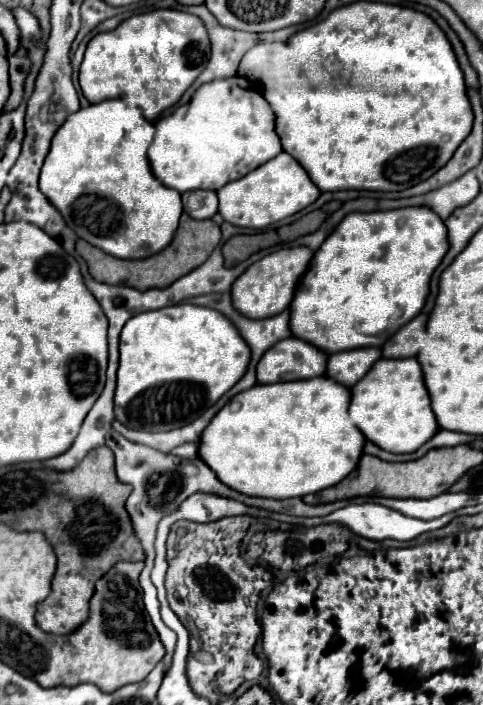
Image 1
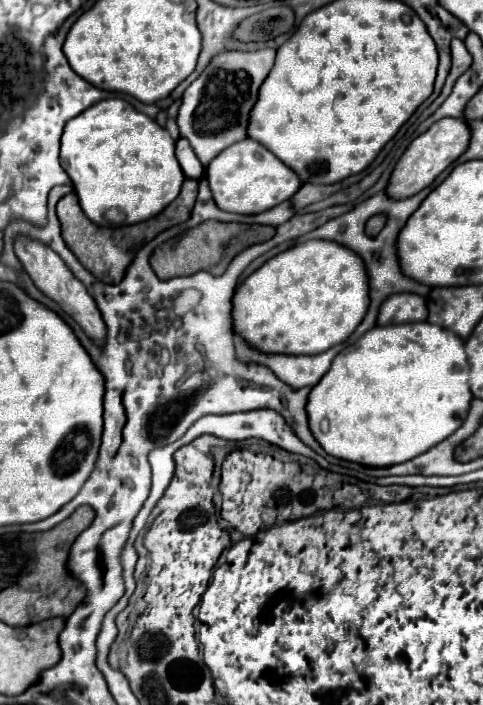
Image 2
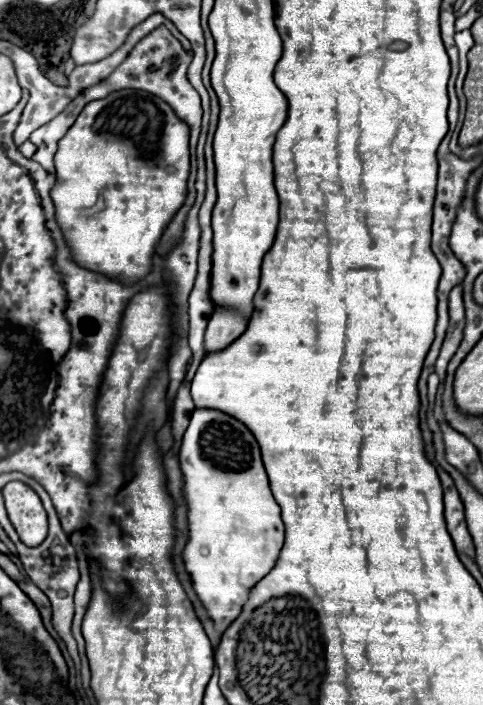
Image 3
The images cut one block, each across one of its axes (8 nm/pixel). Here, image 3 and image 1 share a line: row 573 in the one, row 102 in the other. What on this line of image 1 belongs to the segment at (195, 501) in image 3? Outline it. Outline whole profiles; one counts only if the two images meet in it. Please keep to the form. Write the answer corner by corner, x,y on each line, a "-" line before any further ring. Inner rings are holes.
232,76
224,80
214,80
204,86
200,86
188,104
176,108
170,116
162,118
156,124
156,136
148,150
148,160
152,166
154,176
168,188
176,188
178,192
188,190
220,190
228,182
234,182
236,178
246,176
248,172
256,170
270,158
278,156
282,152
280,138
276,134
276,116
272,108
268,106
266,98
258,90
256,82

